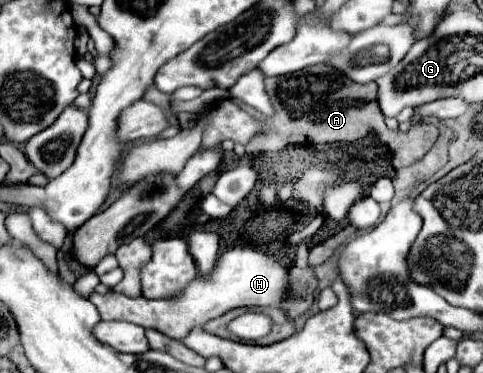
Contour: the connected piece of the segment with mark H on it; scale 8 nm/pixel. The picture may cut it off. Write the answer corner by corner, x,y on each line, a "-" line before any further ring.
227,249
219,255
215,269
209,275
199,275
189,281
177,295
165,299
125,297
115,289
107,293
93,293
89,301
97,307
103,321
129,321
145,329
155,329
173,339
183,339
193,327
205,325
209,319
221,317
223,313
237,307
261,307
277,305
285,299
287,289
287,267
277,259
255,251
255,249

